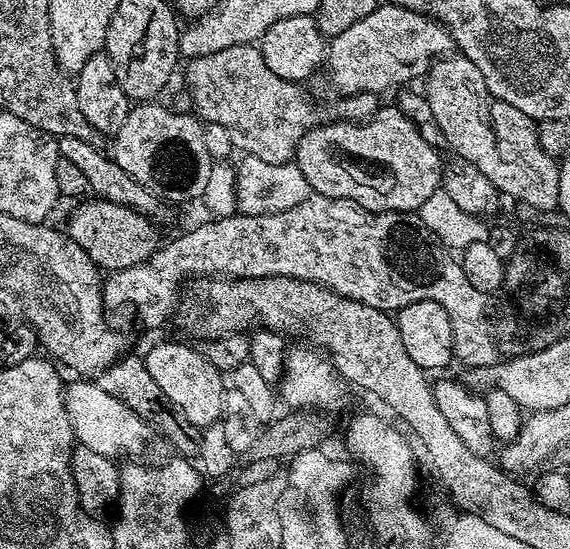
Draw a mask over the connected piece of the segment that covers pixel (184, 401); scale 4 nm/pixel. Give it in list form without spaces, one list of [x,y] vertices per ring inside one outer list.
[[[166,340],[158,344],[144,356],[148,366],[148,374],[156,381],[156,386],[168,394],[168,398],[176,405],[182,417],[192,426],[203,429],[210,424],[217,424],[222,419],[224,385],[223,373],[218,371],[212,362],[201,351],[189,348],[186,344],[177,344],[174,340]]]

